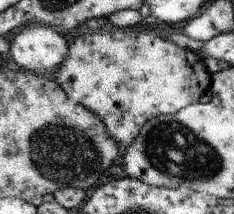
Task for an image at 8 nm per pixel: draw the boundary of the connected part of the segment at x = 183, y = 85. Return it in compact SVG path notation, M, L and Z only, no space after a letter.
M107 27L100 31L94 31L92 34L85 35L85 37L77 37L75 42L70 45L69 55L67 59L61 64L59 68L59 75L57 75L57 83L65 90L65 93L69 93L75 101L83 103L87 109L90 109L99 119L106 125L108 134L120 145L121 150L128 148L133 140L139 135L140 129L154 117L161 116L163 114L174 114L185 106L192 103L204 100L211 92L211 73L207 71L205 62L202 57L195 53L195 51L187 48L178 47L176 44L165 41L159 37L153 35L153 33L147 33L147 35L141 35L141 33L135 31L125 31L121 28Z

